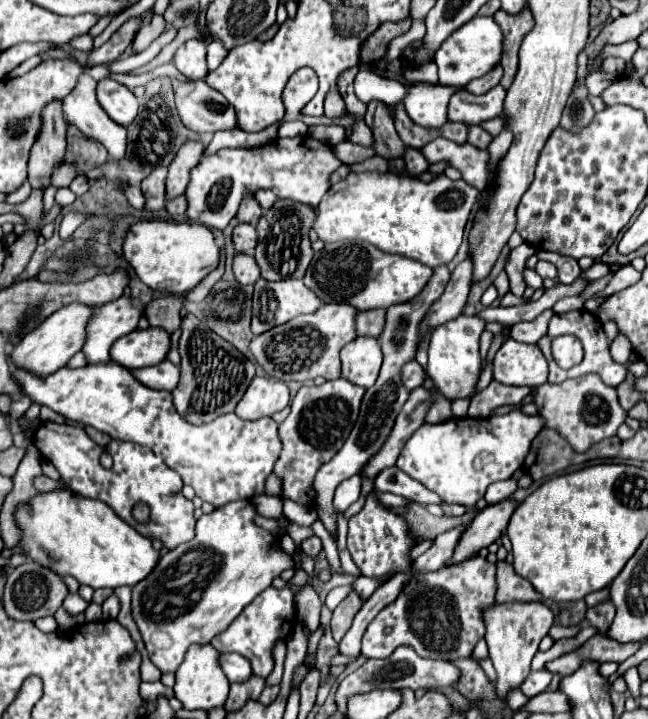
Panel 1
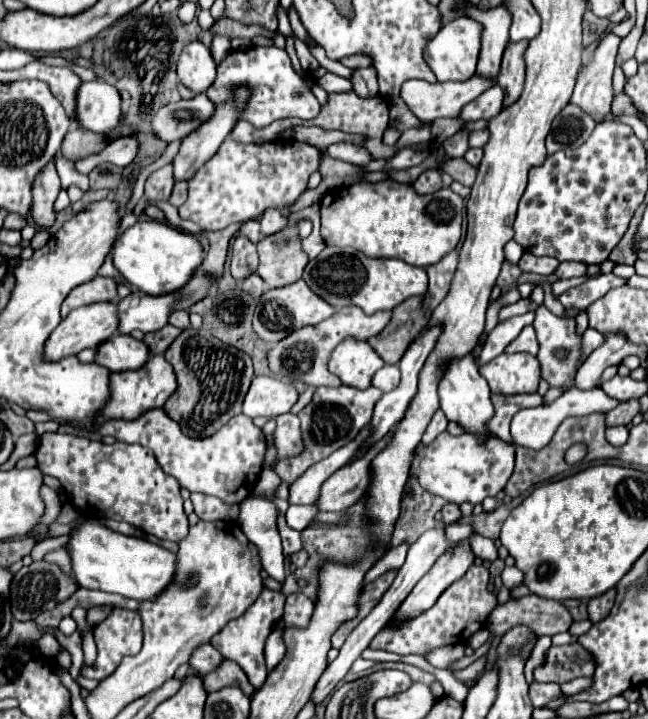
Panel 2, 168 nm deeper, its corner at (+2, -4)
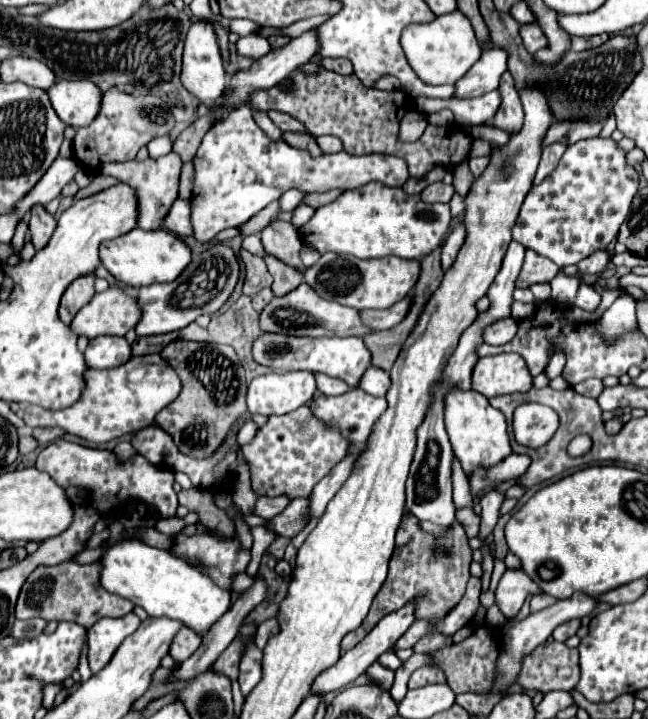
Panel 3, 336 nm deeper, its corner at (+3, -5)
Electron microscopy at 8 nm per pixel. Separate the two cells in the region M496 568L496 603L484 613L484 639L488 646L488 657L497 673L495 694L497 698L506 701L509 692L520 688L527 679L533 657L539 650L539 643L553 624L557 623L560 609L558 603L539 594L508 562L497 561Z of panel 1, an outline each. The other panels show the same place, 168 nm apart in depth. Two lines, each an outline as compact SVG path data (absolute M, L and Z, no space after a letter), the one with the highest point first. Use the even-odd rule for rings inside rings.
M497 561L496 568L497 604L540 603L548 606L557 618L560 616L558 603L539 594L532 584L515 572L512 565Z
M506 603L488 608L484 613L486 626L484 639L488 646L488 657L493 662L497 680L495 680L495 694L497 698L506 698L516 688L523 685L531 671L531 663L535 653L539 650L541 639L549 633L557 617L548 606L540 603Z

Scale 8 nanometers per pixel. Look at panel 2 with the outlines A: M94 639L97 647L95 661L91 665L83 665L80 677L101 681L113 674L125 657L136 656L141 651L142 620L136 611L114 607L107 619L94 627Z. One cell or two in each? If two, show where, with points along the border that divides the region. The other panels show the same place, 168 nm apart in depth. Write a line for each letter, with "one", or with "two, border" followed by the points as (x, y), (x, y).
A: one

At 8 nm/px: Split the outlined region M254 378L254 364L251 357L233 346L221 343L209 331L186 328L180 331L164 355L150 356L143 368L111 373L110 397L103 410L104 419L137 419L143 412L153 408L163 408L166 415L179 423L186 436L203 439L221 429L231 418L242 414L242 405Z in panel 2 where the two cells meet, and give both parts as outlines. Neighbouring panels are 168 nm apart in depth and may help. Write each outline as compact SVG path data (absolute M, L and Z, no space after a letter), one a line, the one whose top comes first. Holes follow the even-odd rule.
M188 327L169 345L164 358L175 371L177 389L162 408L179 423L186 436L193 439L211 436L231 418L242 414L245 395L254 378L254 364L247 353L221 343L203 328Z
M162 354L152 355L143 368L111 373L110 397L102 417L104 419L137 419L143 412L163 407L176 389L176 375L170 362L167 362Z

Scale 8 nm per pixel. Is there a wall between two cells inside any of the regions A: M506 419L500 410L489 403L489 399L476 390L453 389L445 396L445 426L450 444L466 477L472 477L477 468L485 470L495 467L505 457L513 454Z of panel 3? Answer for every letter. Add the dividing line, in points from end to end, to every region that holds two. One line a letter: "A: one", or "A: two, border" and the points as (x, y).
A: one

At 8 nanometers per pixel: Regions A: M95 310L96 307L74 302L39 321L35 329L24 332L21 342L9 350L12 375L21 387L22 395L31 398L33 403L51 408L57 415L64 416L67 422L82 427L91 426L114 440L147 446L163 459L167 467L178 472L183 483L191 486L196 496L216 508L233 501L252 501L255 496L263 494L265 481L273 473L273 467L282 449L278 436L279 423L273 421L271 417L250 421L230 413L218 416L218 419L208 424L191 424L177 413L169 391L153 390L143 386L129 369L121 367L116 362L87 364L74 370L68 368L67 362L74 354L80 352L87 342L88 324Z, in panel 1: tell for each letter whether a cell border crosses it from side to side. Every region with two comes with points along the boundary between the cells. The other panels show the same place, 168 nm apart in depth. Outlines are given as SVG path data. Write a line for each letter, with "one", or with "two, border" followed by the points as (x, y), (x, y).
A: two, border (65, 365), (44, 376), (22, 367), (13, 368)

